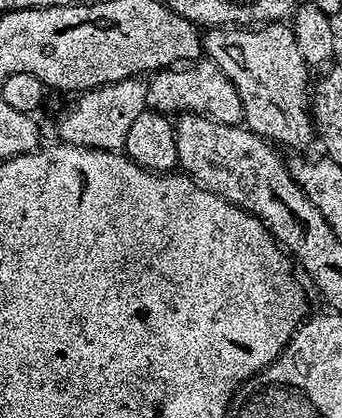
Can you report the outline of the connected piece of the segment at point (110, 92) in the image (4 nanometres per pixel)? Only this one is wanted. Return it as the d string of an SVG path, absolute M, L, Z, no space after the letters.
M127 77L118 83L85 90L81 97L60 119L57 137L63 144L90 149L123 150L126 135L136 117L147 110L145 103L148 84L143 78Z

